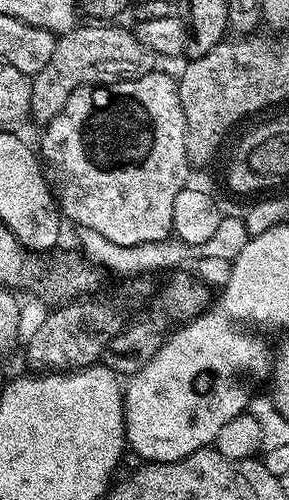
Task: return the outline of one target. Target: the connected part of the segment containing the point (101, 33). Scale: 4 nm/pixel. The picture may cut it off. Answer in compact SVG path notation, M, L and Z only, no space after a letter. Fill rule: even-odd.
M79 25L54 40L52 57L38 75L31 78L30 114L39 125L52 121L64 109L68 97L78 87L109 85L122 79L139 79L155 70L156 56L138 40L133 30L125 31L118 25Z

